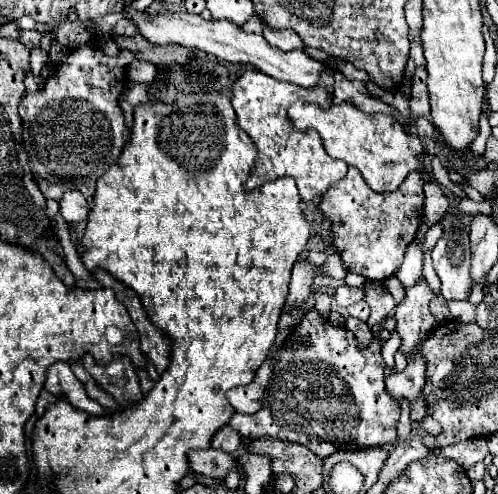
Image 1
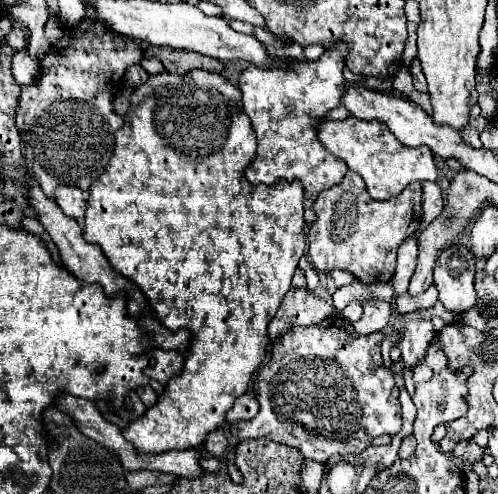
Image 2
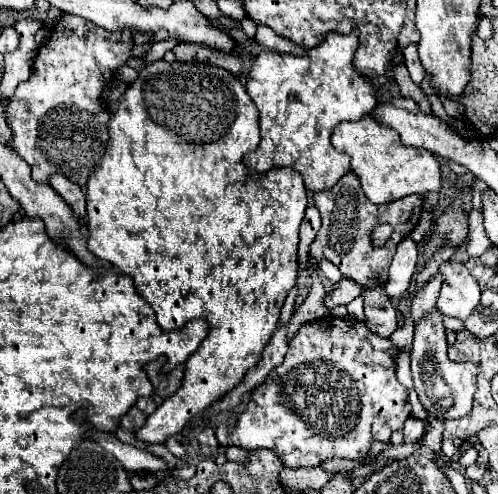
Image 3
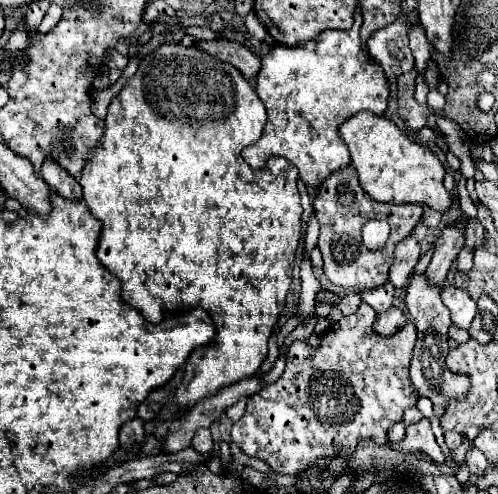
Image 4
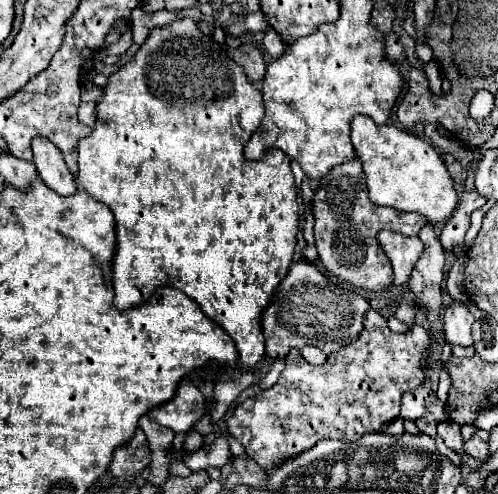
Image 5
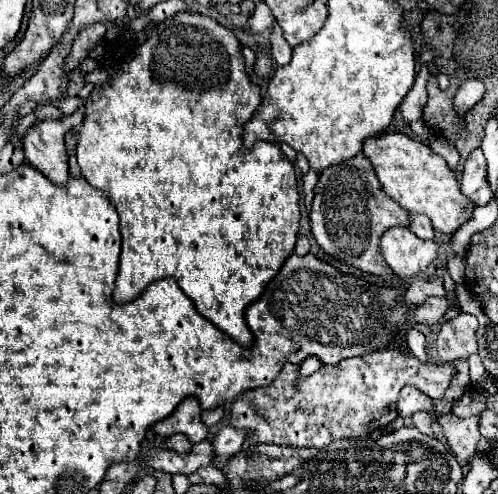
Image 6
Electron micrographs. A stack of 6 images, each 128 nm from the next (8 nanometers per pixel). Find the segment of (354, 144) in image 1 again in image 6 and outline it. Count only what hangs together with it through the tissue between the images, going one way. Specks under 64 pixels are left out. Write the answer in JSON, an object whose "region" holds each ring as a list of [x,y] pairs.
{"region":[[[390,132],[368,138],[364,142],[364,154],[370,158],[384,192],[388,192],[388,196],[392,196],[392,200],[396,200],[404,210],[426,214],[434,230],[452,236],[464,222],[472,218],[472,200],[460,192],[456,174],[448,168],[442,156],[432,152],[430,146],[406,134]]]}

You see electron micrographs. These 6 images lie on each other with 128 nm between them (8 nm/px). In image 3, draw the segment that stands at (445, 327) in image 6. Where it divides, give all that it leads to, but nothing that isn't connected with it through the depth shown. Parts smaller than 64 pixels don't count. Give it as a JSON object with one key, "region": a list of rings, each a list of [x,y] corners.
{"region":[[[444,262],[440,270],[444,272],[444,284],[440,290],[438,308],[446,316],[466,320],[480,302],[478,282],[460,262]]]}

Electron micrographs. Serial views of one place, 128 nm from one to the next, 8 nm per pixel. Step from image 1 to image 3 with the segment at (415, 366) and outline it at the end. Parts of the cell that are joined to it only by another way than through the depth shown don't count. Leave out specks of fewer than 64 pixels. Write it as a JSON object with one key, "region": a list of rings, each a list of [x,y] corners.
{"region":[[[438,272],[434,278],[430,278],[416,294],[414,302],[412,302],[412,318],[418,320],[420,316],[424,316],[424,312],[428,312],[430,308],[436,306],[438,294],[440,294],[440,284],[442,284],[442,274]]]}

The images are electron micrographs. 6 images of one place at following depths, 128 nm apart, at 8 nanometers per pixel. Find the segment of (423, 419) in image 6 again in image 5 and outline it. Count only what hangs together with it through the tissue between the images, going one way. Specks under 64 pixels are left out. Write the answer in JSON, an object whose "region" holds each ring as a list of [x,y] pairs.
{"region":[[[439,435],[436,436],[435,443],[436,443],[438,452],[440,452],[440,454],[442,454],[442,456],[446,456],[448,459],[452,460],[452,462],[454,462],[454,464],[456,464],[456,466],[458,466],[460,468],[462,467],[462,458],[460,457],[460,455],[458,455],[453,450],[448,448],[444,444],[442,438]]]}

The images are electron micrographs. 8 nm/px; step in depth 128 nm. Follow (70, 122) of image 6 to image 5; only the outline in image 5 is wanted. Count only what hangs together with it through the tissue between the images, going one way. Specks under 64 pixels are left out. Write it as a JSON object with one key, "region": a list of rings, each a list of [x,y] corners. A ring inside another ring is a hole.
{"region":[[[82,102],[80,106],[78,106],[78,120],[80,122],[84,122],[84,124],[94,124],[94,116],[96,116],[96,112],[94,112],[94,102]],[[42,136],[32,138],[32,152],[34,152],[32,162],[38,170],[38,176],[48,188],[58,192],[60,196],[70,196],[78,190],[74,176],[64,164],[62,152],[48,138]]]}

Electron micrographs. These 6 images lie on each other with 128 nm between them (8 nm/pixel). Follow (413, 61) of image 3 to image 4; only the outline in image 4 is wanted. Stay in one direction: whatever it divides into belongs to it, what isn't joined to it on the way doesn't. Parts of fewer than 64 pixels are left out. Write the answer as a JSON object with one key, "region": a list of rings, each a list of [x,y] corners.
{"region":[[[416,20],[408,32],[410,36],[410,48],[414,52],[414,58],[416,58],[416,70],[418,72],[424,72],[426,70],[426,64],[430,60],[430,42],[426,38],[426,30],[422,28],[422,24]]]}

